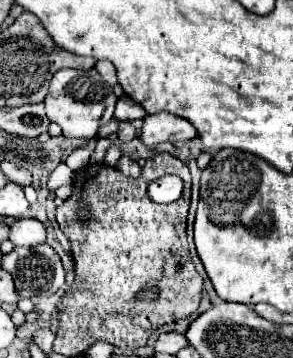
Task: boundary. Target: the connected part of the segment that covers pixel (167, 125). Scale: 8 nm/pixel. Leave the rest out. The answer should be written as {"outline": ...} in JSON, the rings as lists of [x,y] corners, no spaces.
{"outline":[[[156,113],[156,115],[146,115],[144,125],[142,125],[142,143],[148,147],[154,147],[164,141],[190,141],[196,137],[196,129],[192,123],[188,123],[182,117],[176,117],[172,113]]]}

